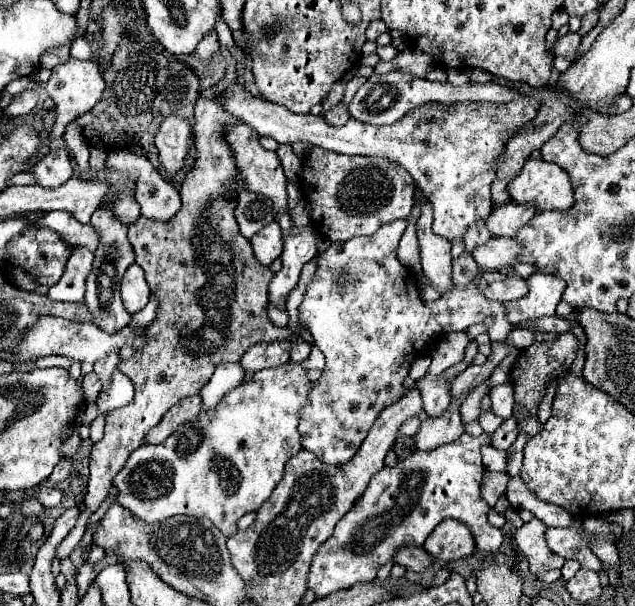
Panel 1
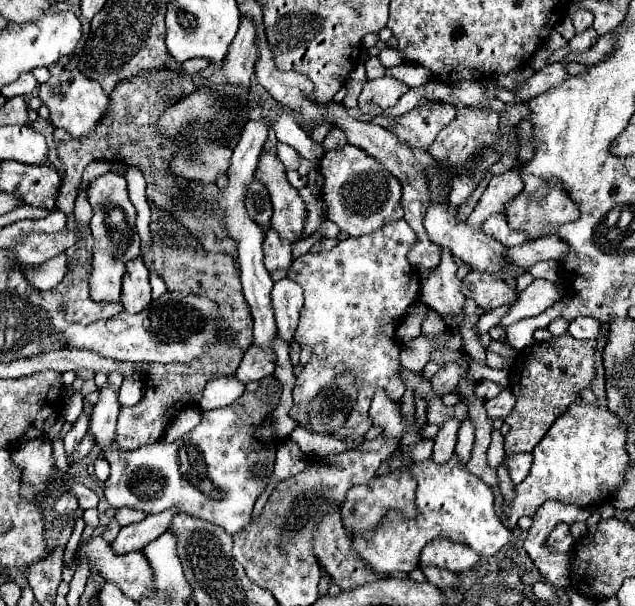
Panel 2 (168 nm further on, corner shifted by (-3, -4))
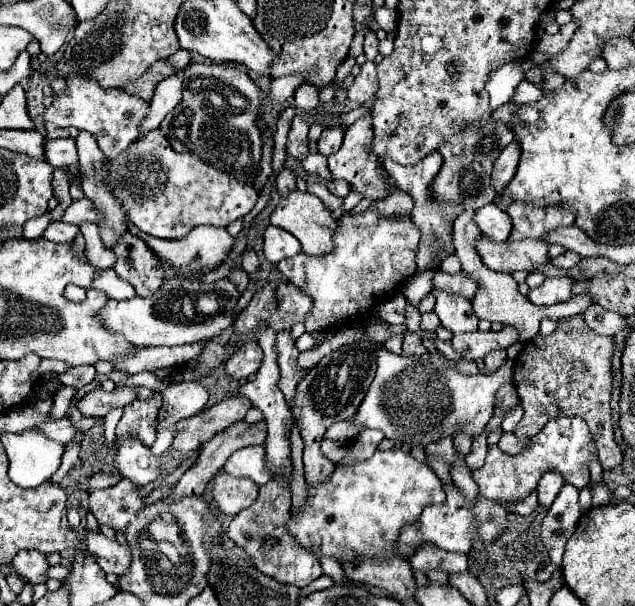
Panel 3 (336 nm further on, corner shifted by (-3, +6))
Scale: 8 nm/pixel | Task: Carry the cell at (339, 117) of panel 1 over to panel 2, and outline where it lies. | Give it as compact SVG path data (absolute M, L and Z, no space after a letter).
M332 127L330 133L326 135L326 139L322 141L322 145L324 145L326 151L330 151L330 149L334 149L334 147L344 147L346 143L348 143L348 141L346 141L346 135L344 135L344 131L342 131L340 127Z

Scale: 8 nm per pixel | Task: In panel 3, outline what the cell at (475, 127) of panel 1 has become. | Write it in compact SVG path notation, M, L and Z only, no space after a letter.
M486 237L478 241L478 253L486 267L492 271L514 273L514 271L536 271L550 263L548 243L542 239L522 239L494 243Z

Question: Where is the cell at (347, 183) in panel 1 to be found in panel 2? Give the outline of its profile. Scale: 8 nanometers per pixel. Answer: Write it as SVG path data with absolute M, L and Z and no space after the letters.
M346 145L342 149L334 149L328 153L320 159L318 167L320 175L324 177L322 201L326 203L328 219L336 223L340 231L348 233L350 237L360 237L376 231L388 221L404 217L404 209L400 205L402 183L384 165L382 175L376 175L380 171L378 161L354 145Z

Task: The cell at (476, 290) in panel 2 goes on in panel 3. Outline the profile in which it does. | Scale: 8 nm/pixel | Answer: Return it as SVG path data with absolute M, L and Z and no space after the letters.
M436 271L432 277L432 287L446 291L446 293L456 293L462 295L466 299L474 297L474 289L478 289L478 285L474 285L474 281L470 281L470 277L466 277L462 271L456 275L448 275L442 271Z

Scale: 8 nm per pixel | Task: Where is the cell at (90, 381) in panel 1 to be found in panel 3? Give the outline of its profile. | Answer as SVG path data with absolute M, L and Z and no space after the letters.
M84 365L84 367L72 367L72 369L68 369L66 373L60 373L60 375L58 375L58 381L60 381L62 385L70 385L70 387L82 389L82 387L88 385L94 377L96 377L96 369Z

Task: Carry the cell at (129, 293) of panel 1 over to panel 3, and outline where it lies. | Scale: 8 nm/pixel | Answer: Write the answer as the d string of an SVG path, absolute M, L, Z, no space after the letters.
M130 231L122 233L116 241L114 253L114 271L136 289L136 295L152 297L160 289L164 267L156 253L138 235L132 235Z

